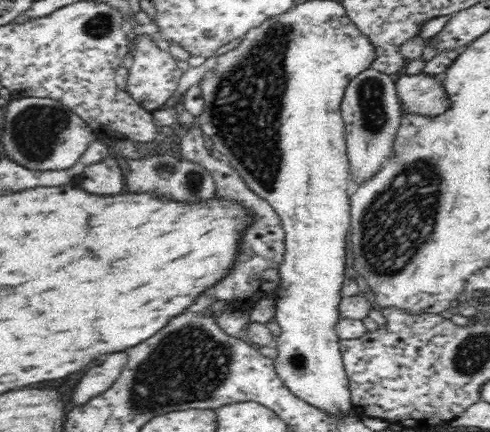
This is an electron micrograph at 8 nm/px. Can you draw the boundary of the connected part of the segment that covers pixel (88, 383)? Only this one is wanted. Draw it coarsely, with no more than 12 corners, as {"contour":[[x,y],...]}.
{"contour":[[125,353],[107,355],[69,393],[81,407],[107,391],[127,365]]}

